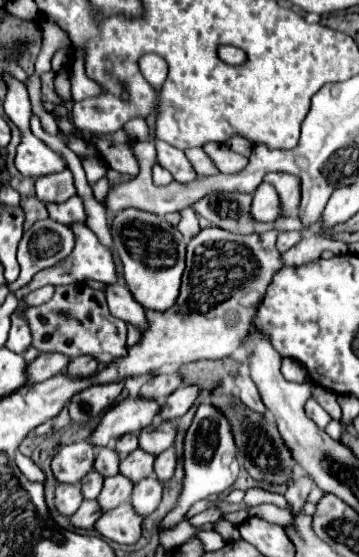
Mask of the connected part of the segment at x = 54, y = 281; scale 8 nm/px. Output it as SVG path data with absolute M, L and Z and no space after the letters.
M74 222L74 224L70 224L70 228L72 228L74 240L76 240L72 252L70 252L64 260L60 260L60 264L36 272L36 276L34 276L24 288L20 288L20 290L16 292L18 298L22 298L24 294L28 294L28 292L32 292L32 290L36 290L36 288L42 288L42 286L46 286L46 284L58 286L58 284L72 284L72 282L84 282L84 280L98 280L98 282L106 282L106 284L116 282L114 260L112 260L110 250L104 248L104 246L98 242L96 234L94 234L84 222Z

